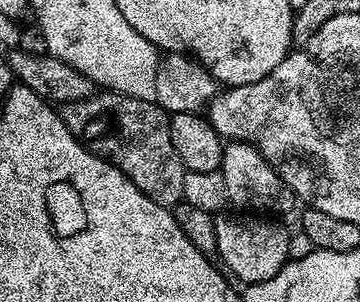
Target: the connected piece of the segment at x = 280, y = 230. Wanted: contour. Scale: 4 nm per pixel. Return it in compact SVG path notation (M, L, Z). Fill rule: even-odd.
M249 211L229 212L215 220L216 256L221 257L220 264L245 285L254 285L263 279L271 279L285 266L286 261L290 260L288 231L283 226L268 221L265 218L268 216L265 215L254 215Z

